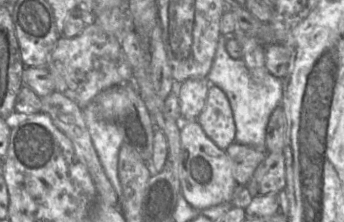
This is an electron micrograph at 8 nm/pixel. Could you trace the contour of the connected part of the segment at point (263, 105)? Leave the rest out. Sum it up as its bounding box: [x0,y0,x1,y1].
[207,36,283,150]

